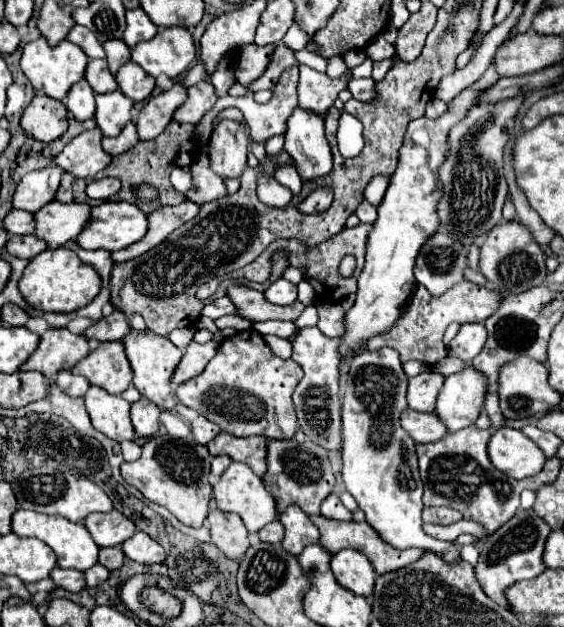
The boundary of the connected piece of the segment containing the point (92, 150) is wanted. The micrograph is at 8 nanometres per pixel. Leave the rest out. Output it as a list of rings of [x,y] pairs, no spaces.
[[[99,127],[83,131],[65,145],[65,149],[55,157],[55,163],[75,177],[93,177],[113,159],[109,153],[105,153],[101,139],[103,133]]]

